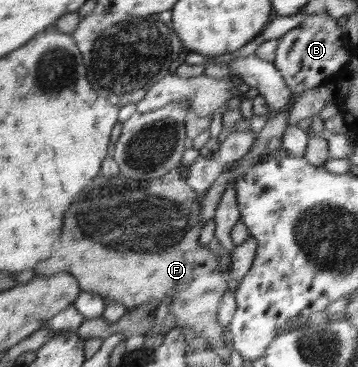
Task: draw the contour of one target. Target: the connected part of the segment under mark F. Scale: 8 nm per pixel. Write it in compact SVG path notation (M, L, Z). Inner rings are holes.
M181 164L166 175L149 181L130 181L120 173L114 177L99 174L100 179L88 185L84 189L84 195L80 193L80 199L76 199L76 203L68 211L68 231L64 231L64 247L60 247L60 251L56 251L56 255L52 255L48 263L40 263L40 267L36 267L36 275L51 276L64 271L77 279L82 292L96 293L105 305L120 303L127 309L138 308L149 300L160 305L165 298L171 296L169 313L174 315L175 328L182 329L184 333L194 332L196 338L207 340L210 347L224 347L222 332L225 329L218 322L217 316L222 299L232 284L227 272L220 268L219 257L208 246L202 246L198 242L203 228L200 220L201 200L198 198L201 194L188 186L188 171L189 167Z

